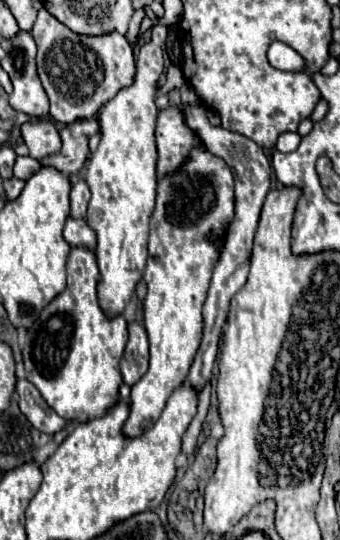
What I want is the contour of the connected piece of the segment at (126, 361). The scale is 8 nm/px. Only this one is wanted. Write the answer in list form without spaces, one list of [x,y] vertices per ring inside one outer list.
[[[129,322],[129,340],[125,346],[125,352],[121,356],[121,374],[123,382],[133,386],[149,366],[149,342],[147,332],[141,324]]]

